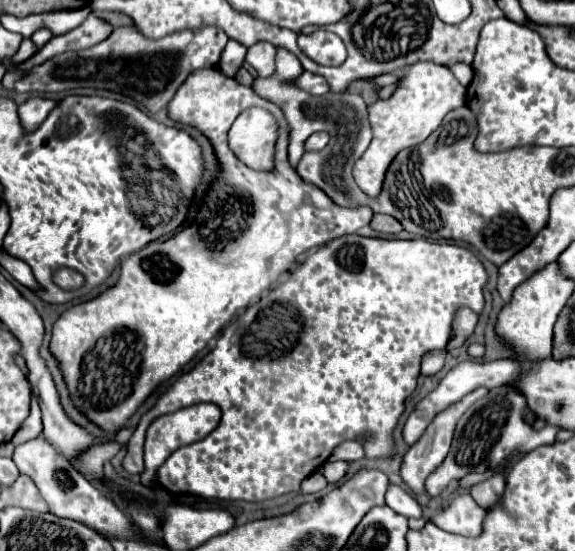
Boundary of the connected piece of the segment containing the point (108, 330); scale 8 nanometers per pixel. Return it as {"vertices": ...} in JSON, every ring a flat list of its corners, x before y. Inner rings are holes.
{"vertices":[[217,67,198,69,190,73,170,101,168,111,172,119,198,127,204,135,212,139,222,161,222,173,206,193,204,205,194,225,186,227,182,233,168,241,154,241,144,249,128,255,120,265,120,277,116,285,86,303,66,309,54,323,50,341,50,353,60,363,60,371,64,375,74,407,88,421,92,421,110,435,118,433,164,381,176,375,206,346,213,346,210,341,214,341,216,346,224,329,228,327,227,323,236,318,238,309,244,309,248,303,256,303,261,297,269,295,278,275,290,269,300,253,310,247,324,245,326,239,356,233,372,219,372,211,368,207,342,209,334,205,318,187,302,183,302,179,288,163,290,131,282,111,274,103,260,99,252,91,252,87,240,85,236,83,236,79,222,75]]}

